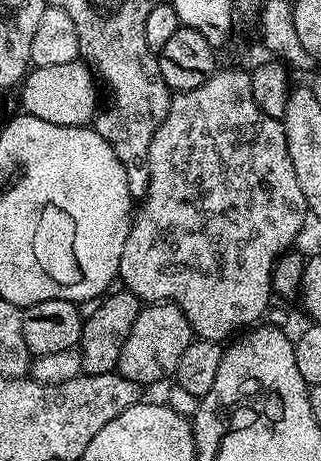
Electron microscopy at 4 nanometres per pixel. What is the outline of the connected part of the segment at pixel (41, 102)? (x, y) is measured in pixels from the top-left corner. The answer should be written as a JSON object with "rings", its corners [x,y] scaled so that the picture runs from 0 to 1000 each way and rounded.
{"rings":[[[249,130],[106,148],[81,161],[59,193],[72,230],[65,236],[84,249],[128,256],[162,271],[271,275],[302,249],[299,187],[305,182],[290,154]]]}

